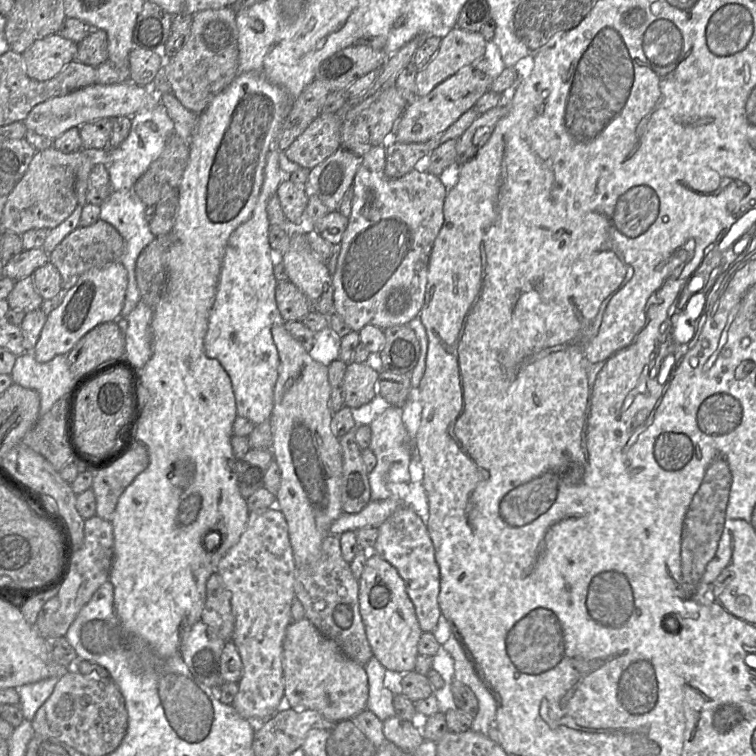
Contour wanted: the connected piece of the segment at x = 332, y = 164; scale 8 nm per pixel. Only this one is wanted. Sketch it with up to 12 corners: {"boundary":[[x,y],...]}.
{"boundary":[[340,147],[309,170],[305,192],[338,211],[362,156]]}

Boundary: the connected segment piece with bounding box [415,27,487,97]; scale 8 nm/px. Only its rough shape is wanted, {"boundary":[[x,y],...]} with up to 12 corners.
{"boundary":[[453,28],[417,72],[416,97],[428,95],[482,59],[479,32]]}

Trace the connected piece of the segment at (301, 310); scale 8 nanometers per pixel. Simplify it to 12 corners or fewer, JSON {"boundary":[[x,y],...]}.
{"boundary":[[289,280],[277,283],[275,300],[283,322],[311,311],[306,296]]}

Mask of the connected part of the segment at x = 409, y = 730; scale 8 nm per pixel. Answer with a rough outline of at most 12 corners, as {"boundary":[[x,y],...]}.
{"boundary":[[397,715],[383,721],[387,742],[412,753],[420,728]]}

